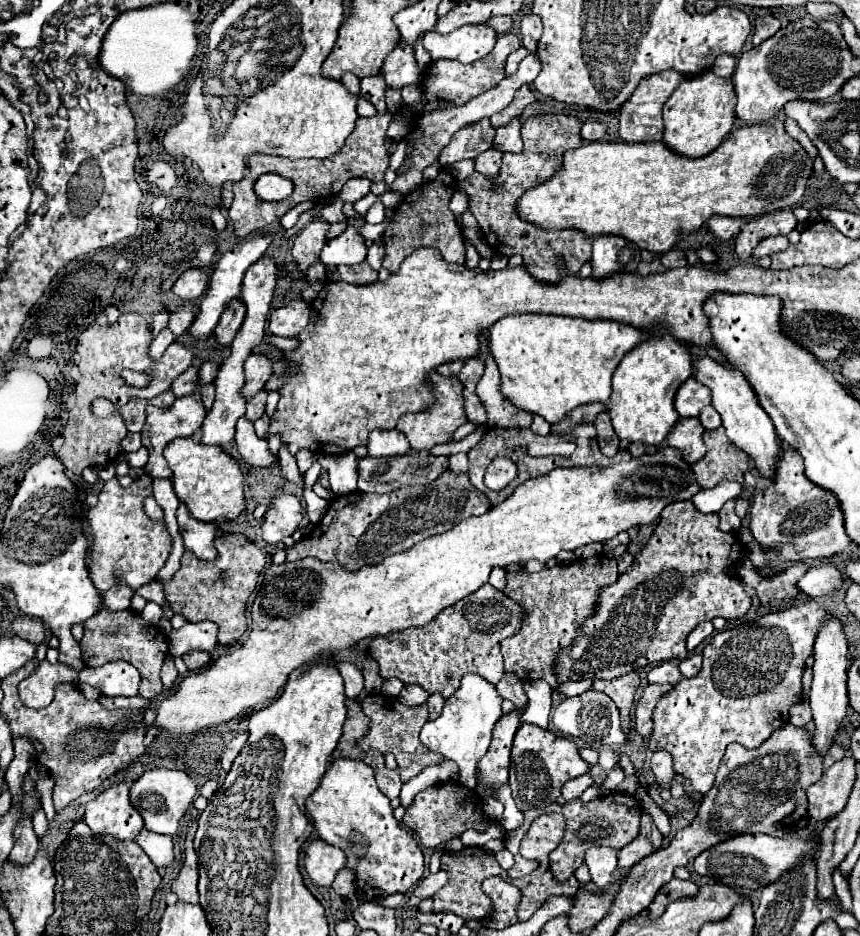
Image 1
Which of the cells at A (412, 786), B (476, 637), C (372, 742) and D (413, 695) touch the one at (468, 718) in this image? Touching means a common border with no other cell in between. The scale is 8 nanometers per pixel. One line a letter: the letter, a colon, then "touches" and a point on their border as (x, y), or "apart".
A: touches (453, 762)
B: touches (468, 674)
C: touches (425, 745)
D: apart

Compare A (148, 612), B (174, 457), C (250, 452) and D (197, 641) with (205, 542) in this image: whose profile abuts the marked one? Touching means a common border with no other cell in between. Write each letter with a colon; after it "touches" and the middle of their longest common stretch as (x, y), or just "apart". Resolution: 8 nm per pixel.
A: apart
B: touches (193, 517)
C: apart
D: apart

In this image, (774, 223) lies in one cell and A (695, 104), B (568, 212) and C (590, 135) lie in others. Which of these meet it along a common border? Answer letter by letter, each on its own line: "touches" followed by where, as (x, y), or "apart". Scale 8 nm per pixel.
A: apart
B: touches (769, 213)
C: apart

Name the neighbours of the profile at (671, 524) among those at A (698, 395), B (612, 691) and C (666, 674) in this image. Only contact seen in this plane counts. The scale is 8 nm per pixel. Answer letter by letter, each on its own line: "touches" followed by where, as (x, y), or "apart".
A: apart
B: touches (614, 678)
C: touches (669, 660)

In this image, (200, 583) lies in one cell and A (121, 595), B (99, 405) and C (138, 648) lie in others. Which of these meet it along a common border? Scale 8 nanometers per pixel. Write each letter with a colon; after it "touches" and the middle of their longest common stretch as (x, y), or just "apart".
A: apart
B: apart
C: apart

